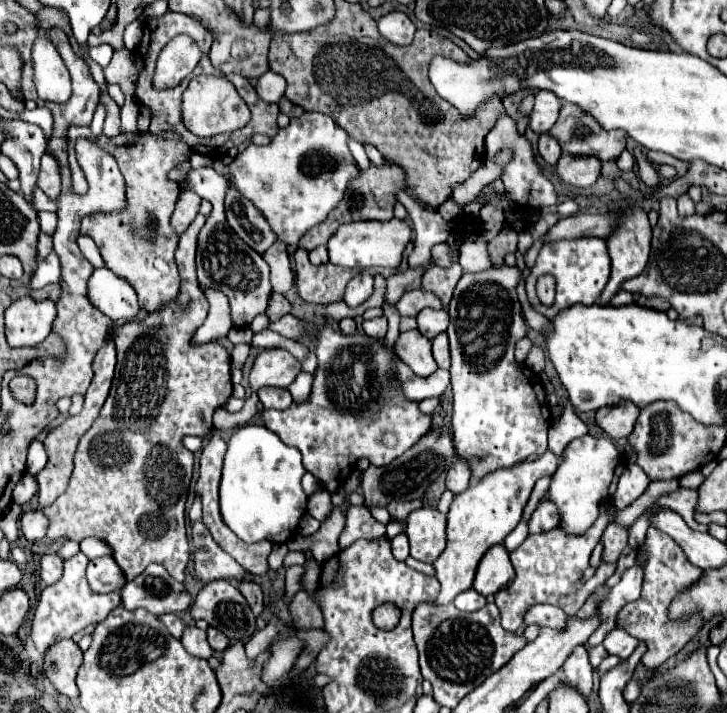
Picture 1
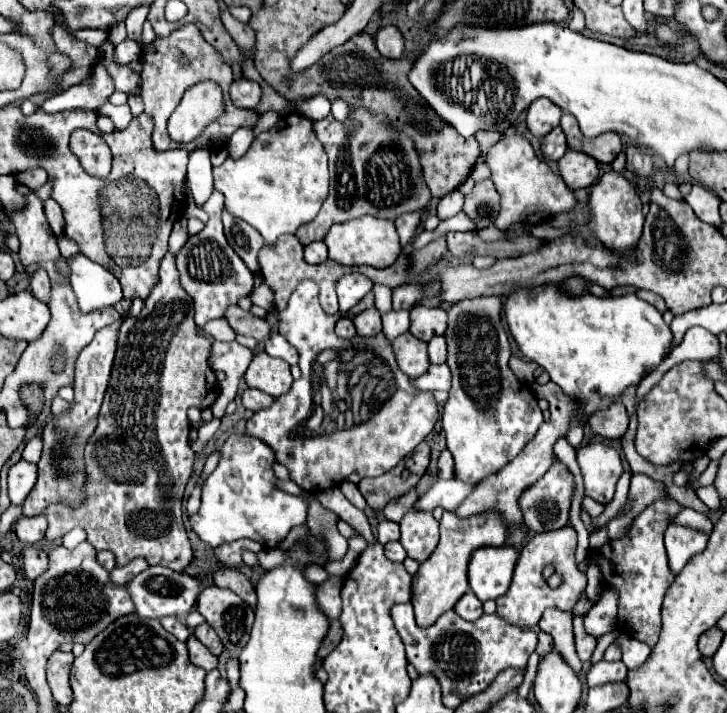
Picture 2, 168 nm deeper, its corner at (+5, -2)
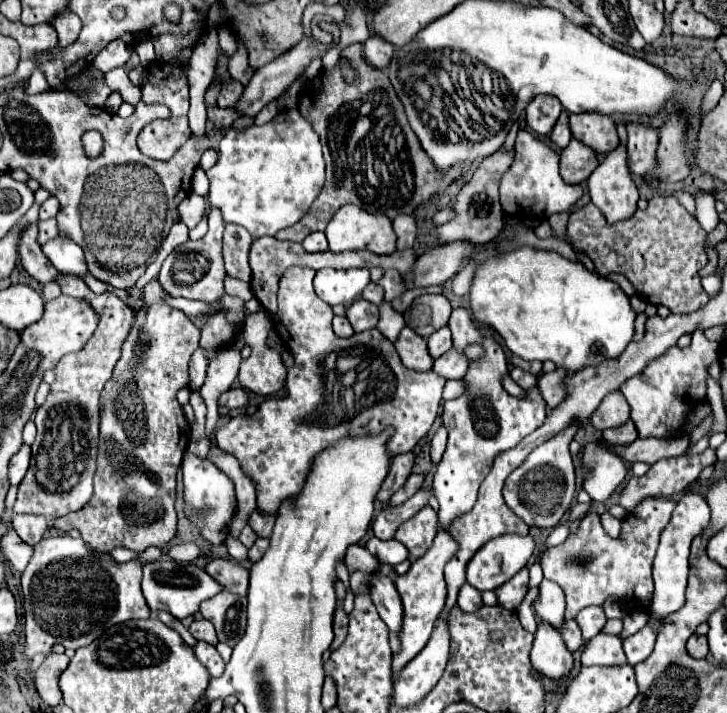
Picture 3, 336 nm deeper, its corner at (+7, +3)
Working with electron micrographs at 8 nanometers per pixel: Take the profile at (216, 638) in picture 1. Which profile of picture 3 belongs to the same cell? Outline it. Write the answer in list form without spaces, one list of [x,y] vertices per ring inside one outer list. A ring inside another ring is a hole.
[[[194,620],[188,630],[190,630],[190,634],[192,634],[196,640],[204,640],[204,642],[208,642],[208,644],[212,644],[212,646],[218,644],[214,626],[212,626],[208,620]]]

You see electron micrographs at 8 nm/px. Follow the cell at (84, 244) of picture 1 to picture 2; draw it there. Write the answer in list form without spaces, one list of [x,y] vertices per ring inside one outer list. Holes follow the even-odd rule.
[[[64,235],[58,237],[58,247],[60,247],[62,257],[66,257],[66,259],[72,259],[72,255],[78,255],[80,253],[80,249],[76,249],[76,243],[72,239],[64,237]]]

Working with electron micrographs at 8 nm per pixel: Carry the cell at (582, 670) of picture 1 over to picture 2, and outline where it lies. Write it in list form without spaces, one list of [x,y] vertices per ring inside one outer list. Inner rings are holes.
[[[548,609],[544,611],[538,627],[552,635],[554,639],[554,649],[556,653],[562,655],[562,659],[576,671],[582,671],[582,661],[576,655],[576,645],[574,645],[574,631],[572,631],[572,615],[564,613],[560,609]]]

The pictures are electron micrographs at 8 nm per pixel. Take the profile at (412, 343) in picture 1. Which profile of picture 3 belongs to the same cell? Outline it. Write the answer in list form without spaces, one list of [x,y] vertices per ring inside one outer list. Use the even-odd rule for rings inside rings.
[[[404,328],[396,340],[396,352],[400,354],[400,360],[410,370],[430,370],[434,360],[428,354],[426,340],[418,336],[412,328]]]

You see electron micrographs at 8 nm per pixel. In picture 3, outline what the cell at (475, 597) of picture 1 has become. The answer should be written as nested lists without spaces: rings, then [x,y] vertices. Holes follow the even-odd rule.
[[[464,584],[460,588],[460,594],[458,594],[458,606],[464,612],[476,612],[482,606],[482,594],[474,586]]]

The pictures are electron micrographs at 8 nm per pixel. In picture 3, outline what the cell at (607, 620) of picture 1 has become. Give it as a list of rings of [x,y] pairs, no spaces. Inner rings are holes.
[[[588,606],[588,608],[584,608],[584,610],[578,612],[576,622],[578,622],[580,630],[582,630],[582,638],[590,640],[598,632],[602,632],[602,628],[606,624],[606,616],[602,612],[602,606]]]

